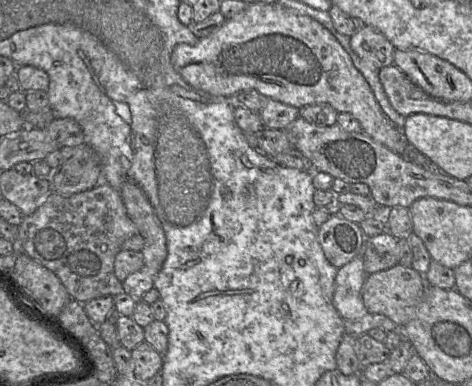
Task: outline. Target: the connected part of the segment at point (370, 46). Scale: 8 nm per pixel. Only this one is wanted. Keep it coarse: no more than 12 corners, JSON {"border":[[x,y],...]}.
{"border":[[362,26],[350,47],[382,68],[393,64],[395,47],[376,28]]}

